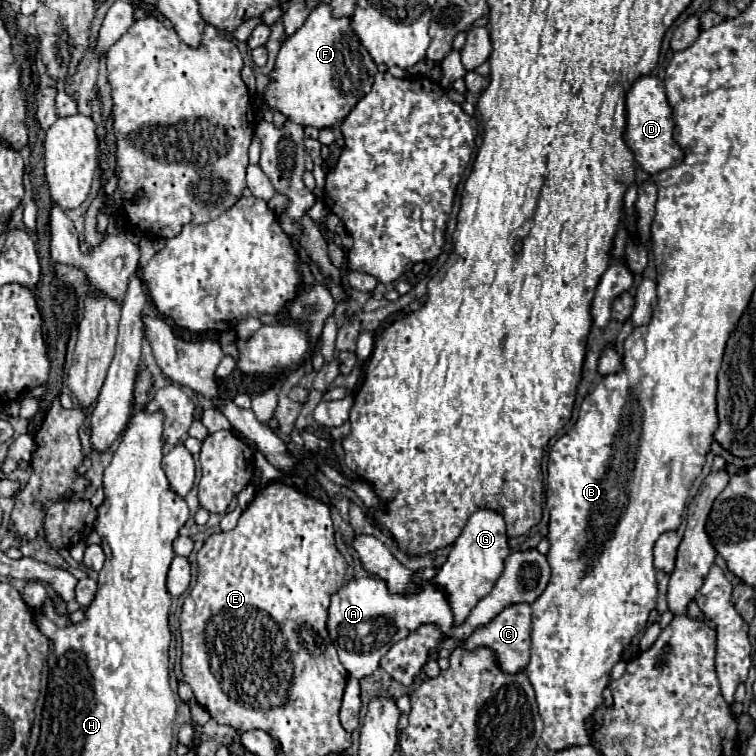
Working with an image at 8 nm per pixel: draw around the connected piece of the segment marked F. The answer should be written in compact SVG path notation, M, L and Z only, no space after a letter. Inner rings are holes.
M320 3L306 19L306 23L282 43L276 67L270 73L270 85L266 87L264 99L272 109L264 109L263 119L267 122L273 121L274 111L284 113L286 117L294 119L296 123L312 125L312 127L338 127L340 121L350 113L350 109L372 89L376 75L376 65L370 57L370 53L362 47L360 39L356 37L350 17L332 17L332 9L326 3Z

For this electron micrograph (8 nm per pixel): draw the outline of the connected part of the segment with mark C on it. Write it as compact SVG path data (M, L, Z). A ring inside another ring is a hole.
M514 603L504 607L490 623L478 627L470 637L466 637L460 647L462 649L476 649L476 647L488 647L496 653L496 663L506 673L520 673L526 669L530 661L530 603Z

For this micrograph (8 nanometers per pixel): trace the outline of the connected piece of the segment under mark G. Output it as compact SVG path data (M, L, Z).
M482 509L470 515L468 523L464 525L460 537L452 545L452 551L446 559L446 563L436 571L432 577L432 585L436 585L440 591L446 593L448 605L454 613L454 625L462 625L472 611L472 607L490 593L494 587L498 575L504 567L504 557L508 557L508 537L506 537L506 525L502 515L490 509Z

